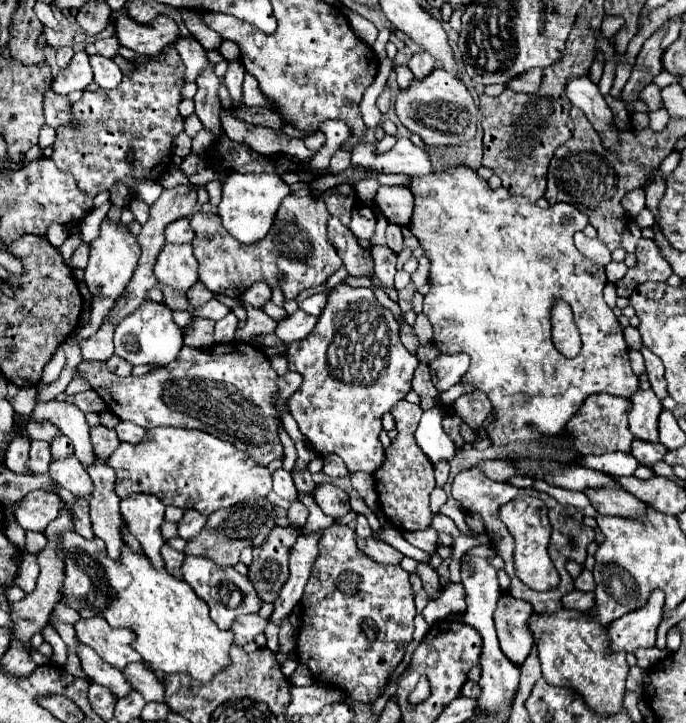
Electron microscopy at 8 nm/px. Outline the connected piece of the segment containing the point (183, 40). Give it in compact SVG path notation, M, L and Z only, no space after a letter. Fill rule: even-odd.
M181 36L175 42L175 48L177 48L183 64L187 66L187 70L185 70L187 82L195 82L197 74L201 74L201 70L205 70L205 66L213 66L211 60L207 58L207 50L191 36Z

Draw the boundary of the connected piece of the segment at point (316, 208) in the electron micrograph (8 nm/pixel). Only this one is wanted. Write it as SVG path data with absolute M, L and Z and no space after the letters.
M309 194L305 198L287 196L275 216L267 236L257 244L237 242L221 224L219 214L199 212L191 218L195 230L193 254L199 260L199 280L215 294L243 294L255 282L267 282L271 288L281 287L287 300L293 300L301 290L321 286L335 274L343 262L327 238L327 222L331 214L321 198Z

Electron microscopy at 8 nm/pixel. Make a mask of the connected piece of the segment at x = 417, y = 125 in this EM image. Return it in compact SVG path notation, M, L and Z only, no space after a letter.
M435 68L423 80L413 80L411 86L397 96L395 110L409 132L419 134L429 146L461 146L475 136L479 122L479 110L467 86L441 68Z

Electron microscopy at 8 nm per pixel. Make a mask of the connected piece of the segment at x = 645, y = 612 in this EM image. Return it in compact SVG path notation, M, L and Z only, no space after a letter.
M655 590L647 602L647 606L629 612L607 626L609 648L623 650L633 654L639 648L653 648L657 626L663 618L663 602L665 596L661 590Z

